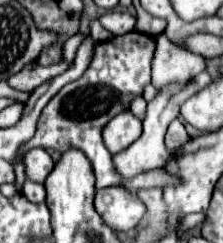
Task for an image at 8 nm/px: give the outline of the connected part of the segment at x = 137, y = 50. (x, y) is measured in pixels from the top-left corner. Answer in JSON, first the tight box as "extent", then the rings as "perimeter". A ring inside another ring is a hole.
{"extent":[19,32,177,194],"perimeter":[[[127,32],[115,36],[109,42],[97,44],[97,50],[94,50],[87,72],[77,82],[67,84],[53,100],[49,100],[49,104],[43,108],[37,120],[35,136],[27,140],[23,146],[19,146],[21,148],[19,154],[23,156],[31,148],[53,148],[59,154],[77,148],[89,158],[95,172],[95,188],[99,190],[107,186],[123,186],[135,194],[143,188],[155,188],[155,186],[165,186],[169,182],[177,182],[177,176],[171,176],[163,168],[137,174],[133,178],[123,178],[113,166],[113,154],[105,148],[101,140],[103,126],[113,116],[129,108],[129,102],[143,92],[145,84],[149,84],[153,52],[155,52],[155,38],[139,32]]]}

